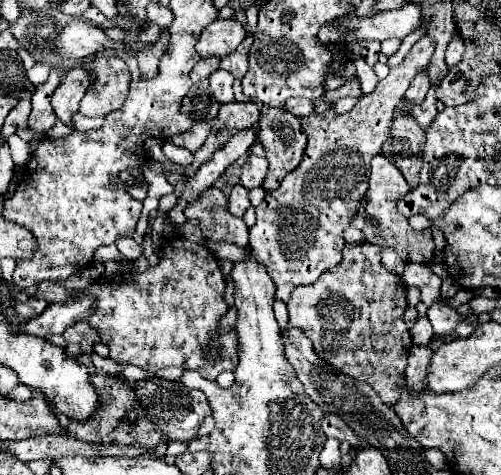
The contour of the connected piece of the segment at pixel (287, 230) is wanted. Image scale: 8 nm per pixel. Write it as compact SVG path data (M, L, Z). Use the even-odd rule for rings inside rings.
M423 37L405 55L403 63L393 67L353 111L339 115L329 107L325 113L311 113L299 119L309 139L303 161L283 179L283 185L279 185L275 193L265 195L263 203L255 209L257 223L249 229L251 255L275 281L275 299L287 303L295 287L315 283L325 269L341 261L341 251L345 247L343 229L355 217L369 189L371 159L381 153L383 143L391 137L393 107L401 103L415 73L419 73L429 59L431 41ZM333 151L357 151L359 155L327 155Z

